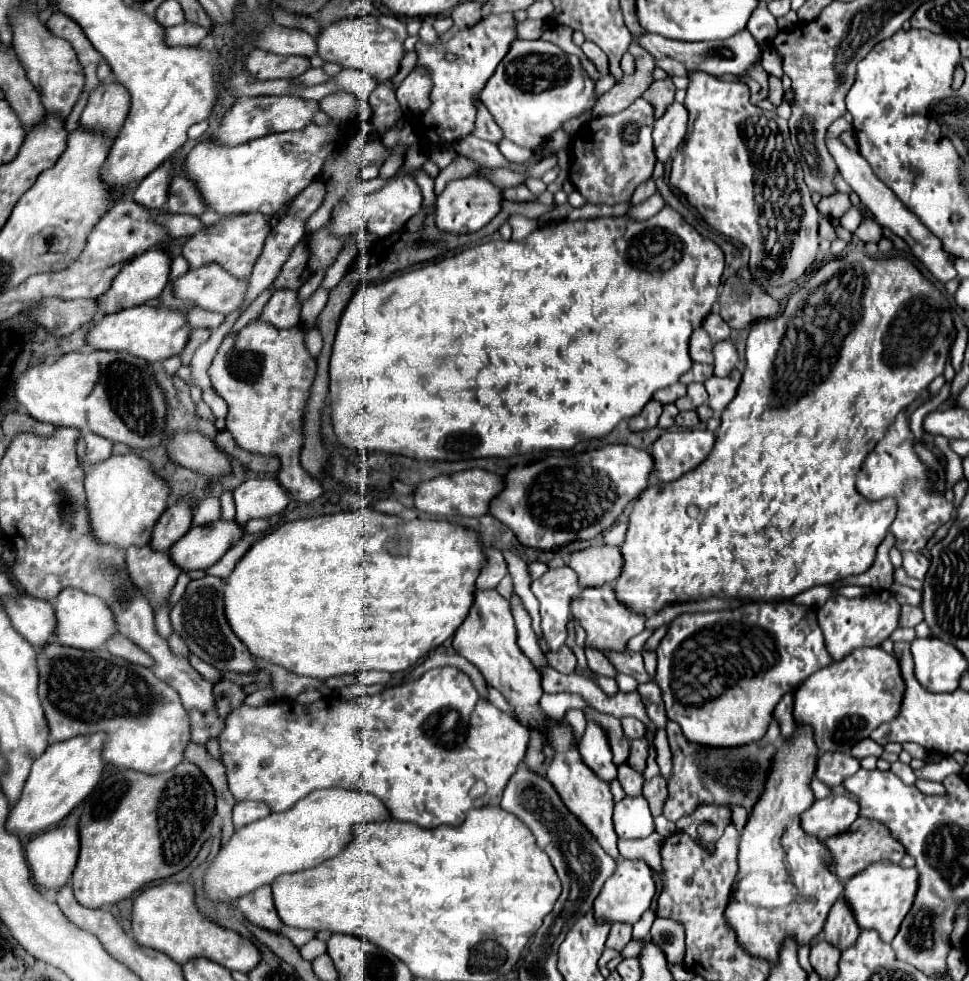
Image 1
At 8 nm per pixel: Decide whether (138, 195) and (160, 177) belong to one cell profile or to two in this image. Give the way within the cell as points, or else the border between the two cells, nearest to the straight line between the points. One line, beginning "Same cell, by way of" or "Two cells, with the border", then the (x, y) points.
Same cell, by way of (149, 184)

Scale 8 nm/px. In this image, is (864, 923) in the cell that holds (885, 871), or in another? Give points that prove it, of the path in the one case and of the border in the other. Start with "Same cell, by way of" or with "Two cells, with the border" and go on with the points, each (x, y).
Same cell, by way of (877, 880), (860, 904)

